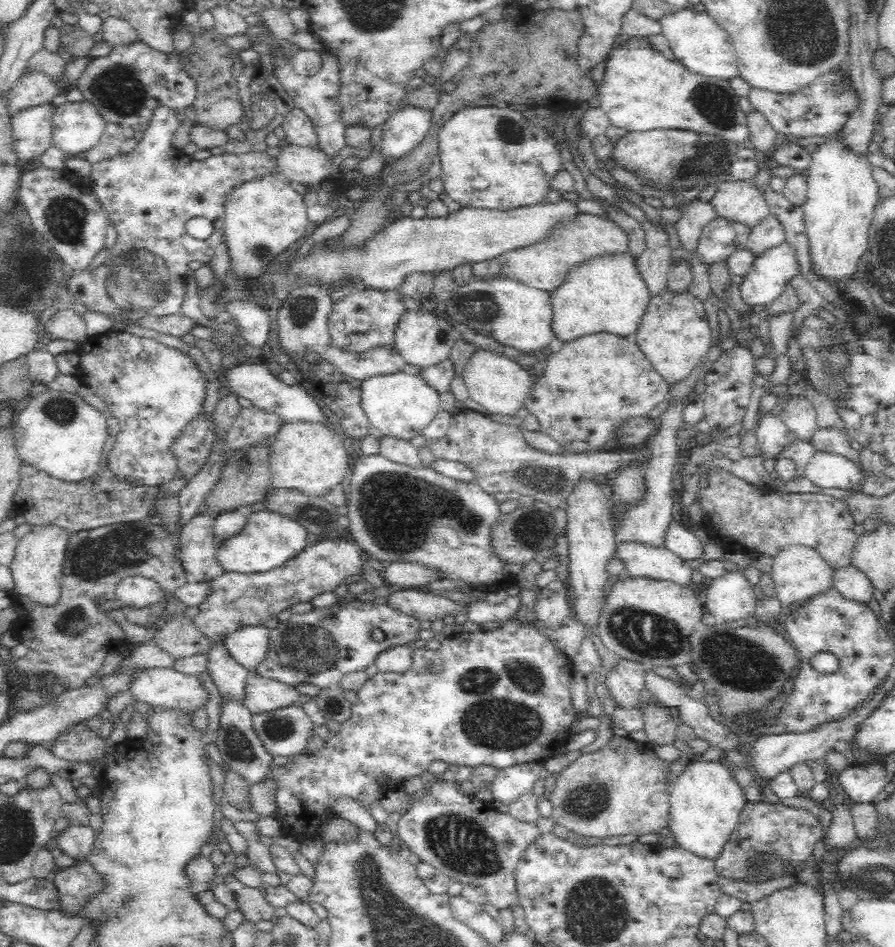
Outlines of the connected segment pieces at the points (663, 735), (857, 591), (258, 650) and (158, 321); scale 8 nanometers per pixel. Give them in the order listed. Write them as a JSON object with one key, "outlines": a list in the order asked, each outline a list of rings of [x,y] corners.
{"outlines":[[[[645,704],[643,713],[644,732],[655,746],[675,745],[677,724],[668,707],[662,704]]],[[[850,563],[834,571],[833,586],[850,599],[867,603],[873,598],[875,589],[866,573],[860,571],[856,565]]],[[[262,626],[240,627],[223,640],[224,648],[240,666],[254,672],[269,647],[269,629]]],[[[182,313],[164,317],[154,315],[143,316],[136,319],[135,324],[146,328],[146,330],[154,330],[154,332],[160,332],[160,334],[180,339],[184,338],[188,332],[193,332],[198,326],[195,320]]]]}

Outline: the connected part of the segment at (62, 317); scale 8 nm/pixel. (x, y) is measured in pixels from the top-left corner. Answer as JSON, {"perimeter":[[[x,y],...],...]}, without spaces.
{"perimeter":[[[62,308],[54,314],[46,325],[44,332],[54,340],[71,340],[79,346],[89,340],[85,321],[72,308]]]}

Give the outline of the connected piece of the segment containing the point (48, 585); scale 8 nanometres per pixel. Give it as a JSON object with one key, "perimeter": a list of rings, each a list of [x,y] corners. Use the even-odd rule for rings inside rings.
{"perimeter":[[[58,524],[31,525],[16,546],[14,562],[10,564],[14,588],[32,601],[42,605],[53,605],[60,596],[64,558],[67,554],[68,538],[73,531]]]}

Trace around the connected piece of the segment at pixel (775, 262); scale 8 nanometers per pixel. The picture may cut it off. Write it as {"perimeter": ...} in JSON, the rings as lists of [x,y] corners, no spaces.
{"perimeter":[[[786,241],[758,255],[738,290],[744,303],[758,308],[776,300],[792,278],[803,276],[798,258],[795,246]]]}

